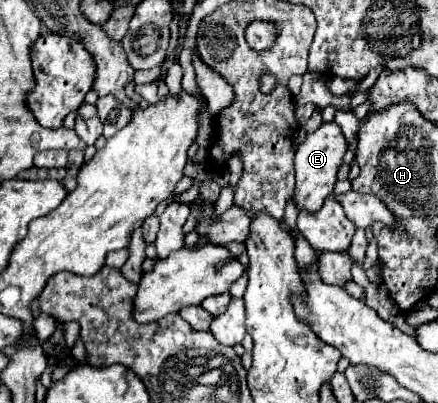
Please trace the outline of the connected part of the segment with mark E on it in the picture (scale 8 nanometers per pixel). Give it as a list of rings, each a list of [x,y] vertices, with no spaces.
[[[323,122],[321,128],[307,134],[305,142],[295,152],[295,174],[297,174],[295,202],[297,202],[297,208],[309,210],[309,212],[315,212],[321,208],[325,196],[333,192],[335,180],[337,180],[337,170],[343,162],[345,152],[347,152],[347,140],[337,122]]]

